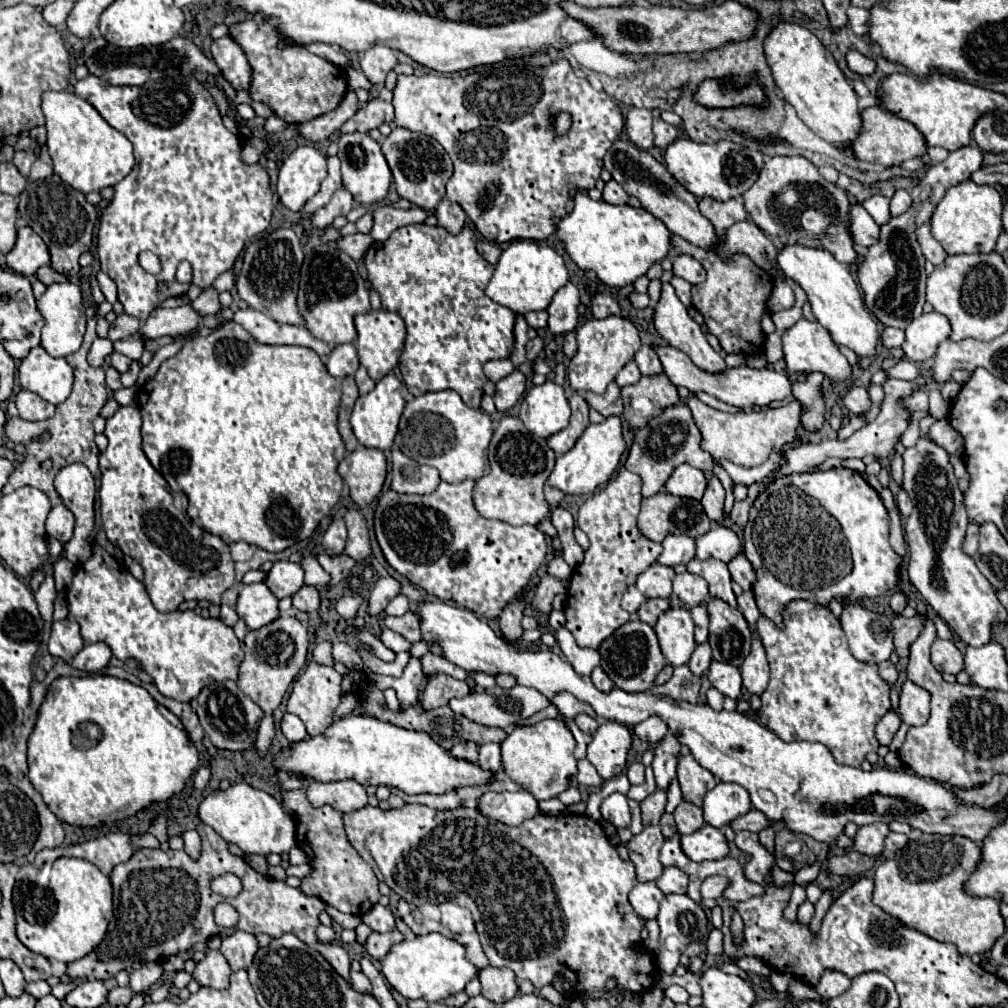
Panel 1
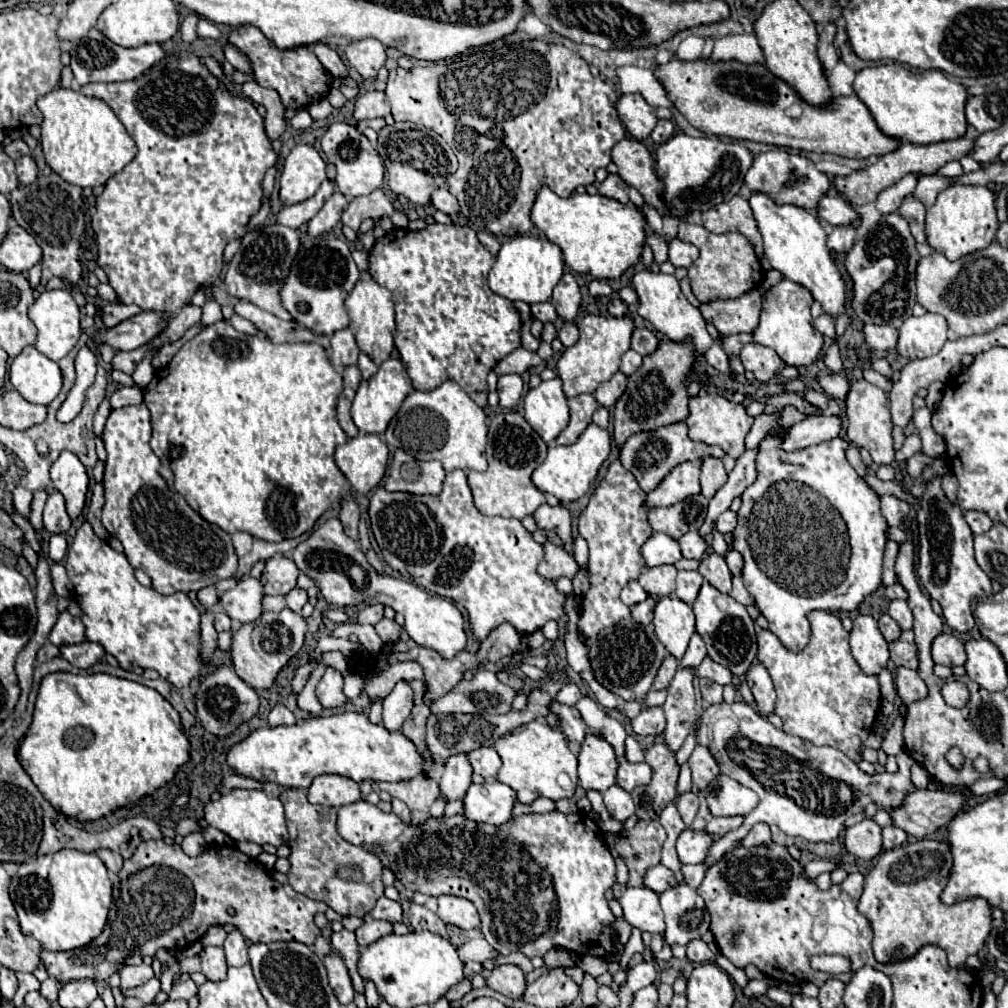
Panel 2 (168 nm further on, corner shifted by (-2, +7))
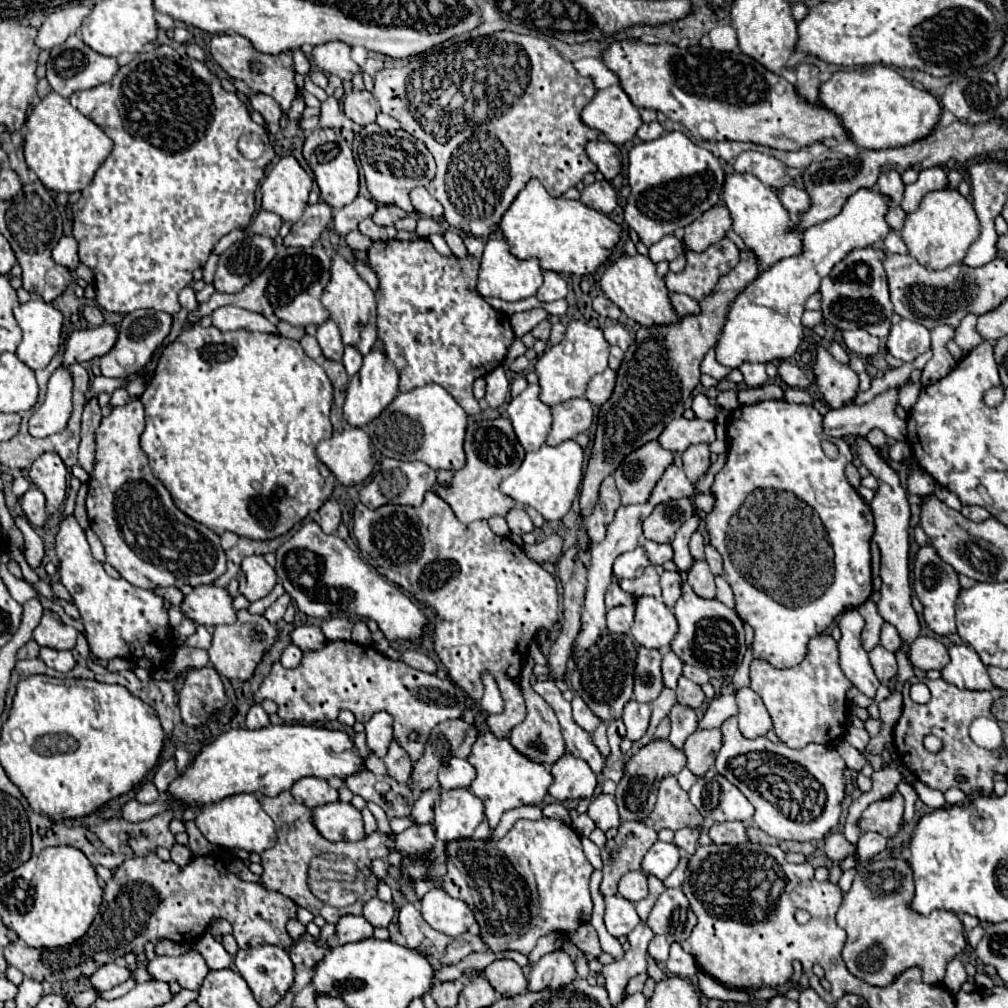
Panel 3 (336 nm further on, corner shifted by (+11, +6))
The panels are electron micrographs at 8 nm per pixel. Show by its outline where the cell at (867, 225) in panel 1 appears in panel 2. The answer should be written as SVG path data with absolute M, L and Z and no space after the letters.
M825 195L817 205L817 217L829 225L849 225L859 219L859 215L841 195Z

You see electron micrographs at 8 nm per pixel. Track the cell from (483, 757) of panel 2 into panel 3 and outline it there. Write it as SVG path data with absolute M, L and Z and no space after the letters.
M450 758L438 770L438 782L442 790L468 788L476 778L476 768L466 758Z

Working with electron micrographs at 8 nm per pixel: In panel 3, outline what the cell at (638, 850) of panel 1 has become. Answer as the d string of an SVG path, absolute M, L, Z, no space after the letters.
M622 822L618 834L606 840L606 846L602 848L604 878L600 892L604 896L616 894L620 878L630 870L640 870L642 858L656 840L658 834L644 822Z

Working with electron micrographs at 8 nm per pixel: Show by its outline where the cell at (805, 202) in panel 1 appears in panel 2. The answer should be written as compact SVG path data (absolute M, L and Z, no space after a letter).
M771 149L767 153L755 155L751 169L747 171L745 183L751 191L763 191L777 203L791 203L803 209L817 209L819 199L829 191L831 181L825 173L821 173L809 159L801 155L787 153L783 149Z

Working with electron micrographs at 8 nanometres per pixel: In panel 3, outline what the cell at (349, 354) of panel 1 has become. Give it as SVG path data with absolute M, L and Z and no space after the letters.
M326 320L326 322L318 328L316 340L318 340L320 348L322 348L322 354L324 354L328 360L334 360L334 362L340 362L340 360L342 360L344 344L342 344L342 336L340 336L338 326L336 326L332 320Z

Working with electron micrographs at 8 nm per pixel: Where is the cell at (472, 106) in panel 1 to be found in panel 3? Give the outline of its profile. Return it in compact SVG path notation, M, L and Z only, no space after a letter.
M496 32L496 34L490 34L490 36L476 36L476 38L472 38L472 36L458 36L458 38L452 38L452 40L444 42L442 46L436 46L430 52L430 56L414 58L406 66L398 66L398 68L390 68L390 70L388 68L380 70L374 76L374 90L372 90L372 94L378 100L378 106L380 106L380 110L384 114L390 114L392 118L400 120L402 128L406 132L410 132L414 138L426 142L428 150L434 154L434 160L436 160L438 168L436 168L434 180L428 184L428 190L444 206L444 220L450 226L454 226L454 228L458 228L462 232L468 232L468 234L474 234L474 236L480 236L480 238L488 238L490 234L494 234L498 230L498 224L500 224L504 212L510 208L510 204L514 202L518 192L532 178L538 178L542 182L542 186L548 190L550 196L562 196L568 188L576 186L584 178L584 174L598 170L596 164L586 154L586 144L596 140L600 132L588 128L582 122L582 118L580 118L582 108L596 94L594 84L590 80L584 80L576 72L572 62L564 60L562 54L552 44L548 44L546 40L540 40L540 38L534 38L534 36L522 36L522 34L514 34L514 32Z

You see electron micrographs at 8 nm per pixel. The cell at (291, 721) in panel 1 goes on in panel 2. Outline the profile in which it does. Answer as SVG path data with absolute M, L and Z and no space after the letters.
M275 705L275 707L271 709L267 721L269 721L271 727L277 727L277 725L295 725L295 723L297 723L295 715L293 715L285 705Z

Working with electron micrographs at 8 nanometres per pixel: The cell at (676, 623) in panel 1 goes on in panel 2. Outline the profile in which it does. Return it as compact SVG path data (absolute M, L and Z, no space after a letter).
M667 595L655 605L655 635L665 645L665 649L681 659L687 651L689 639L695 633L695 615L691 607L675 595Z

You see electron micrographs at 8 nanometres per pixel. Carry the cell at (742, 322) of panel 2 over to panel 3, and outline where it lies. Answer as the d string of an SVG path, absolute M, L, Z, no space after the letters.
M670 294L672 306L680 316L688 316L688 314L700 314L700 304L698 300L686 296L686 294Z

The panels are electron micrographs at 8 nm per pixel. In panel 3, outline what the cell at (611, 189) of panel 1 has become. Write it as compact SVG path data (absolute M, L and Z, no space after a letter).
M606 180L586 186L580 200L584 204L588 204L590 208L596 208L598 212L604 212L604 214L610 214L616 208L616 204L618 204L616 192L614 192L612 184L606 182Z

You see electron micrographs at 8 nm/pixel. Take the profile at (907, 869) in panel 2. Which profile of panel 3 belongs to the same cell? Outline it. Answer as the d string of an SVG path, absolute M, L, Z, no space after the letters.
M872 860L858 870L836 914L838 926L848 934L842 956L854 976L874 986L888 986L902 970L920 966L924 982L938 984L944 980L946 964L966 948L964 924L950 910L934 910L922 916L912 910L912 898L914 876L908 860Z

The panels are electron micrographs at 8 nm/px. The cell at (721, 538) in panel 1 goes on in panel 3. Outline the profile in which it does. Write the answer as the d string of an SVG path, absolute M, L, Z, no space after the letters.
M642 538L640 546L644 546L648 550L652 564L664 564L664 562L672 560L672 556L674 556L674 550L672 550L670 544L658 544L658 542Z

